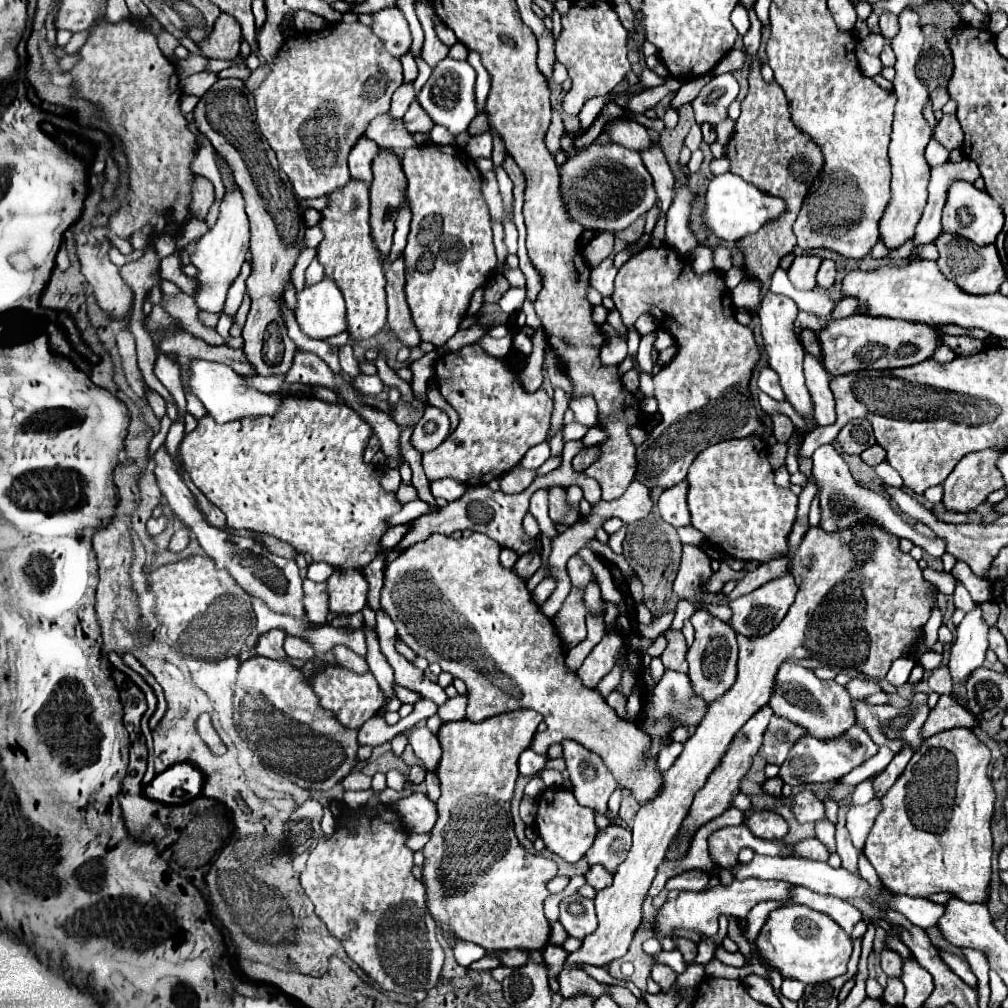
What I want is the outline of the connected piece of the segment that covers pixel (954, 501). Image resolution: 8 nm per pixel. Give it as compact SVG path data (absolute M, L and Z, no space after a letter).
M985 449L985 451L977 451L977 453L965 455L957 463L955 471L951 471L951 475L943 483L943 489L945 489L943 503L945 503L945 507L951 509L951 511L971 511L975 507L979 507L989 493L1005 487L1003 475L997 469L997 459L1001 455L1003 455L1001 449Z

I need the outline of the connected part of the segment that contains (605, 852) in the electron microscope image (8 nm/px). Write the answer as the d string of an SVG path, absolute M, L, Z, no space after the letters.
M609 825L605 829L597 829L595 843L587 851L587 861L589 865L601 863L605 865L611 873L617 869L621 861L625 861L625 855L629 851L629 831L621 825Z

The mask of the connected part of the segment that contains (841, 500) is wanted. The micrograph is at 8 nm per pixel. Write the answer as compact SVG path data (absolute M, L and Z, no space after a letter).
M835 443L829 445L821 445L815 453L813 453L813 477L817 479L817 487L819 487L819 495L821 495L821 523L825 527L825 531L837 531L837 529L845 529L861 519L869 519L873 523L881 523L881 527L885 527L889 533L897 535L897 537L907 537L911 539L917 547L925 549L929 555L933 557L941 557L947 549L945 541L941 537L929 539L929 537L921 537L917 531L913 531L913 527L909 523L905 523L899 515L893 513L893 509L889 507L887 497L883 497L881 493L875 493L871 489L859 487L855 483L855 479L849 473L847 463L843 461L839 449L835 447Z

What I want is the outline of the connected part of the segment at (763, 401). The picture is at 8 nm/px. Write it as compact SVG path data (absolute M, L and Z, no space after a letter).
M759 393L759 405L761 405L761 409L767 413L767 415L771 415L771 413L783 413L783 415L787 415L792 421L792 423L798 427L802 433L807 433L807 425L803 421L801 415L797 413L790 403L787 401L775 401L775 399L771 399L769 395L765 395L765 393Z

